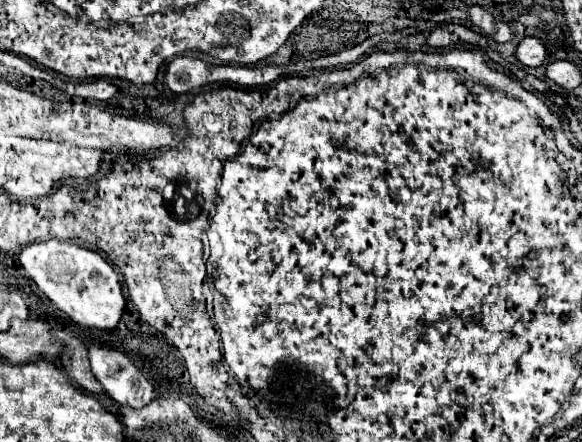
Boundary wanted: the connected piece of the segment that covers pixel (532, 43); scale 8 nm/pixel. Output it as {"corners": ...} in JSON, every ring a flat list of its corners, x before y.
{"corners":[[526,37,516,49,516,57,526,67,540,67,548,57,548,49,544,47,544,43,540,39]]}

